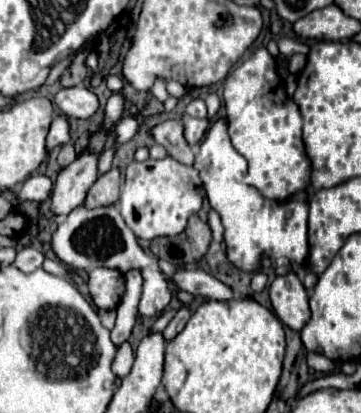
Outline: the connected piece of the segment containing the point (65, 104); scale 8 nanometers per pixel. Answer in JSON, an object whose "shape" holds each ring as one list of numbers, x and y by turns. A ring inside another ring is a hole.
{"shape":[[84,85,70,87,70,89,60,89,56,95,56,105,66,117,76,117,76,119,88,119,92,117,100,103,94,91,90,91]]}

